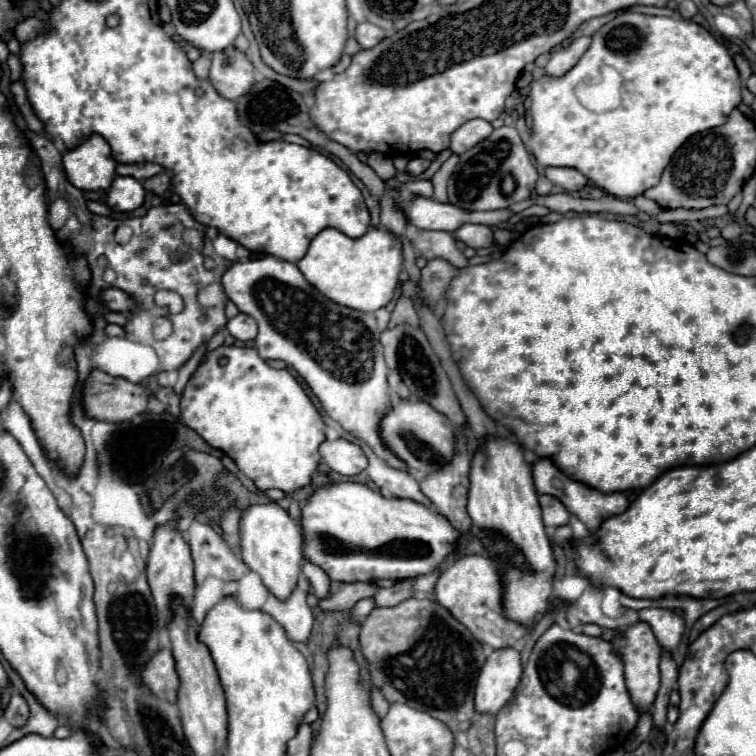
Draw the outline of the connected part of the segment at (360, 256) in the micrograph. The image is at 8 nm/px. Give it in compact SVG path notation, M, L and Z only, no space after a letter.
M326 228L310 242L298 268L304 278L332 302L350 306L352 310L376 312L394 298L394 288L402 270L402 244L384 228L372 228L358 240L344 236L336 228Z

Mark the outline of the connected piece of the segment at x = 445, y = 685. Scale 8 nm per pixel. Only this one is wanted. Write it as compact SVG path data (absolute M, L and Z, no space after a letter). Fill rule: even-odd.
M406 598L392 608L374 608L360 628L360 648L368 662L370 682L384 694L384 698L394 704L408 704L416 710L428 712L430 716L442 720L454 734L466 732L474 722L474 684L480 668L486 662L484 646L462 626L444 606L438 606L432 598ZM394 686L404 686L400 692Z

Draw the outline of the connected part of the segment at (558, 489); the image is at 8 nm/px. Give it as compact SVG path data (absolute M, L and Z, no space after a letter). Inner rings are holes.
M542 458L542 460L538 460L538 462L532 466L532 476L534 476L534 486L536 486L536 492L538 492L538 494L556 496L556 498L568 508L570 514L574 514L578 520L582 520L582 522L588 526L588 530L590 530L592 534L598 532L600 524L602 524L606 518L610 518L610 516L614 516L614 514L622 514L622 512L628 508L628 498L626 498L622 492L602 494L602 492L598 492L598 490L594 490L594 488L588 488L588 486L584 486L584 484L580 484L580 482L576 482L576 480L570 480L570 478L564 476L564 474L554 466L554 462L548 460L548 458Z

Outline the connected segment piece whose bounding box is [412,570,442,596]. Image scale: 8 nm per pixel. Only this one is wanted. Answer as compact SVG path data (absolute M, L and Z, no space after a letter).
M434 570L434 572L430 572L430 574L422 574L422 576L418 576L418 578L412 578L412 582L414 582L414 594L424 592L424 594L432 596L432 594L434 594L434 584L436 584L440 572L442 572L442 570Z

